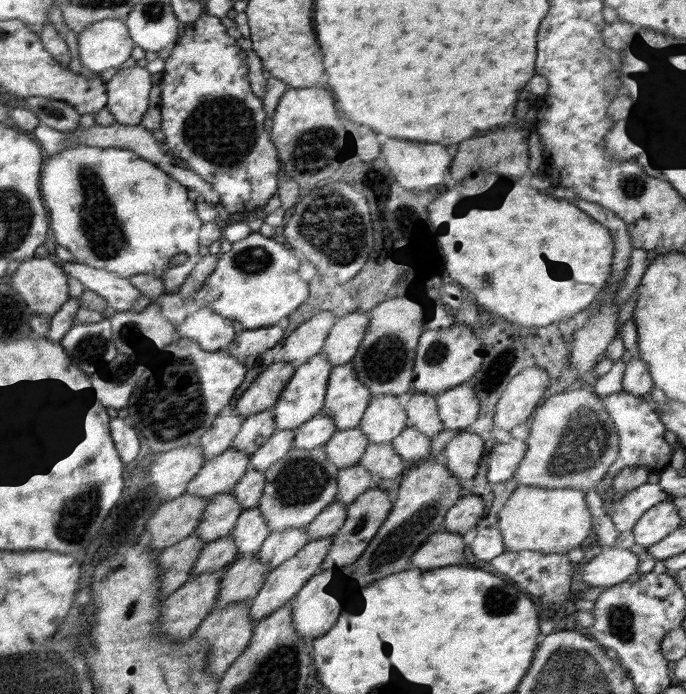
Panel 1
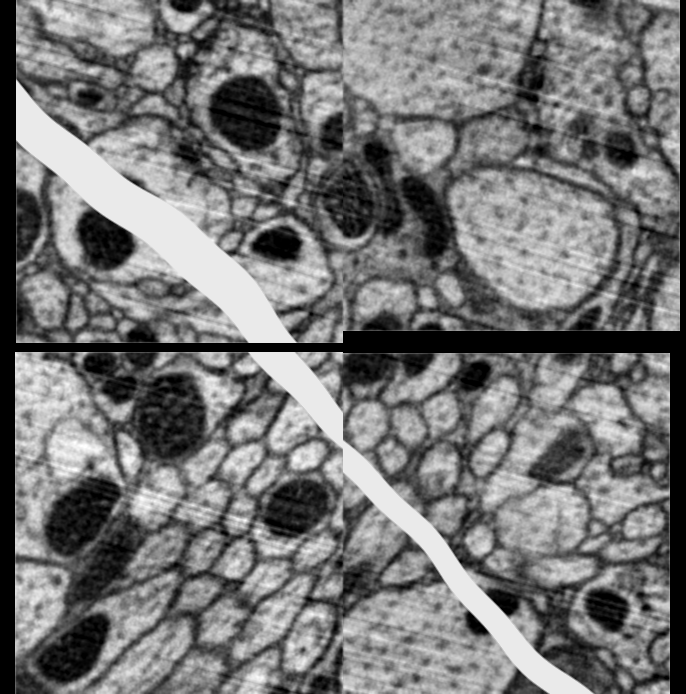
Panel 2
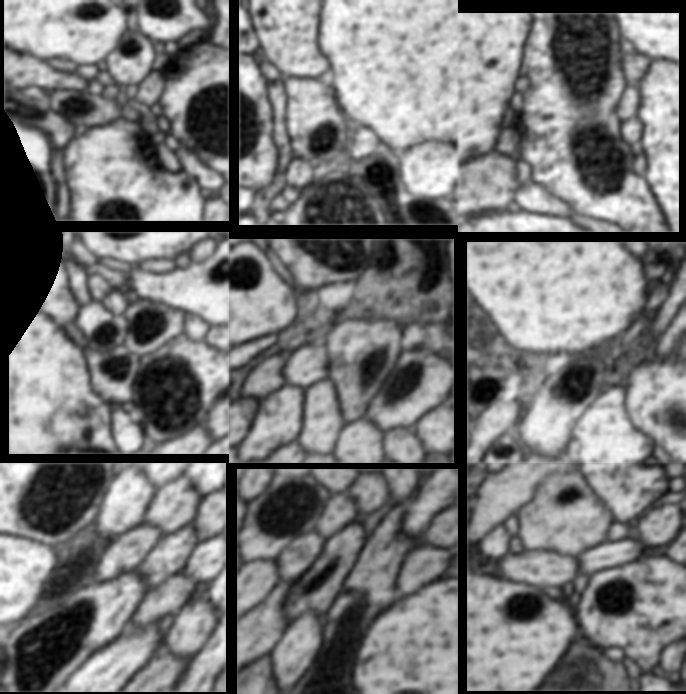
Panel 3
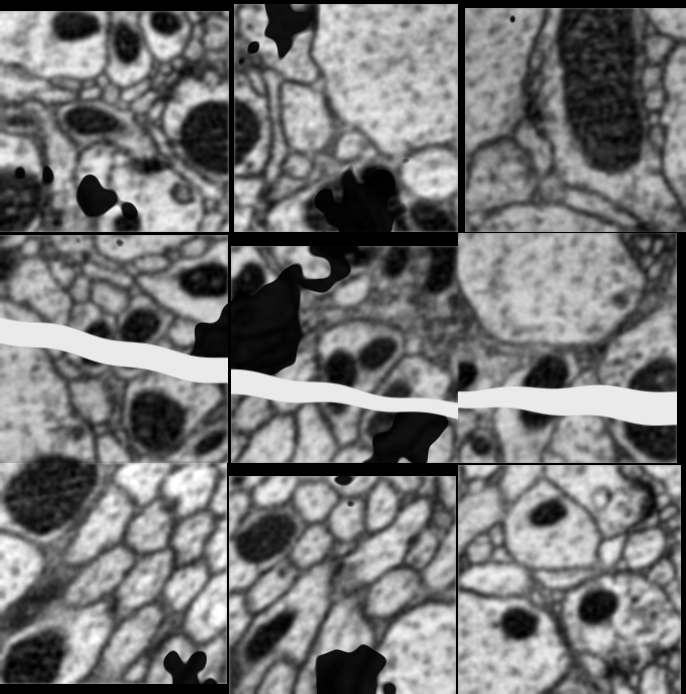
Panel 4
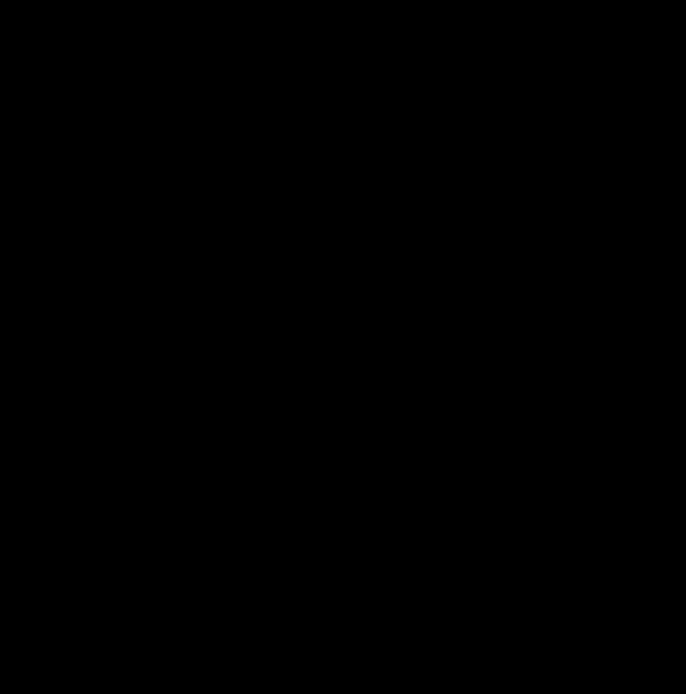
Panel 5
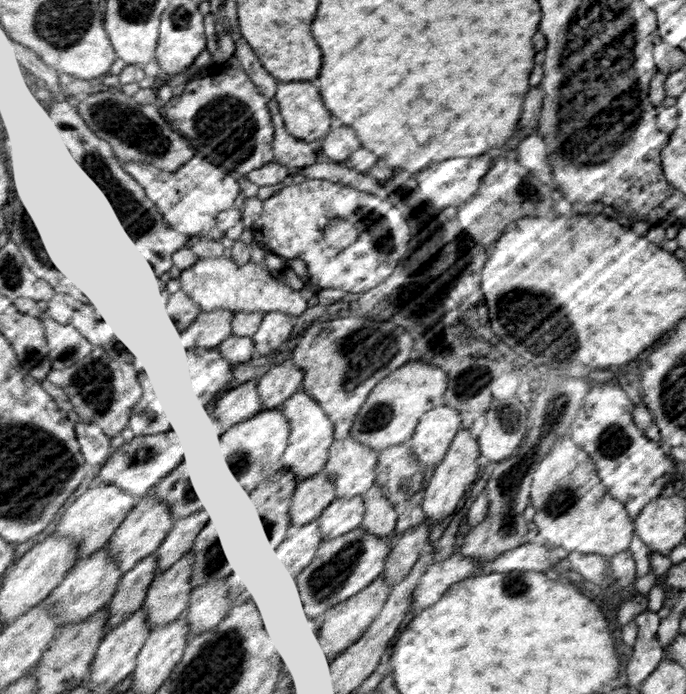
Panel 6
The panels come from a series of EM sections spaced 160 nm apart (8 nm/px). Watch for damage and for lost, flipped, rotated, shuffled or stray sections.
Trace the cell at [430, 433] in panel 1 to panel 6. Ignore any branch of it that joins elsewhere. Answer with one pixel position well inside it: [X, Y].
[398, 471]

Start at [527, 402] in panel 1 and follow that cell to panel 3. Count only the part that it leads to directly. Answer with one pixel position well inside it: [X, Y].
[500, 417]

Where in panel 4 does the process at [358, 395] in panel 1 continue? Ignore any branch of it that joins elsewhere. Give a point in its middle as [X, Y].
[317, 447]

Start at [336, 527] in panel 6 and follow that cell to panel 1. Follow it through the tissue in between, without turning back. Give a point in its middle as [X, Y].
[382, 460]

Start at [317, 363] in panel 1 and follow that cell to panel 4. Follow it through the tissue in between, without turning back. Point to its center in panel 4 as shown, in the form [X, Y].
[271, 449]

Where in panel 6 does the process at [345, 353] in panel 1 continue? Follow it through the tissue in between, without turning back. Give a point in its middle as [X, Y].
[283, 382]

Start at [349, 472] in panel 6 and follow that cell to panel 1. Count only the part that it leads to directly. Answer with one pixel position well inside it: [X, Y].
[386, 418]

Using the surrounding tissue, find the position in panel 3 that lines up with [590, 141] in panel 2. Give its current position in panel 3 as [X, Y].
[582, 178]

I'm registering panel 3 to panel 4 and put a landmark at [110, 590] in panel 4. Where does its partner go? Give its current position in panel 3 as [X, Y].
[110, 587]

